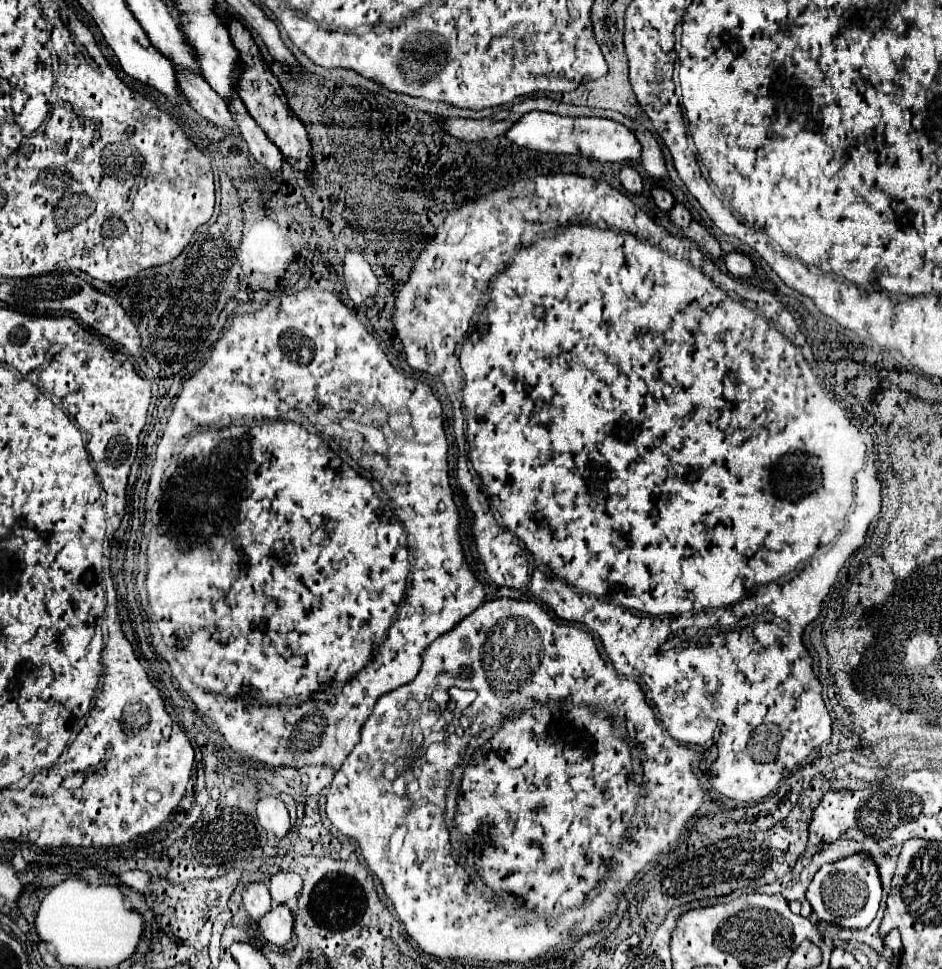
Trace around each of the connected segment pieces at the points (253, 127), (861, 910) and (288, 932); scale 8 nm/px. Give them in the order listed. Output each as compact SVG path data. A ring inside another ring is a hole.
M233 97L229 101L229 107L233 111L233 117L237 119L237 129L243 135L243 139L247 141L249 151L255 157L255 161L271 173L281 171L281 165L283 165L281 151L267 139L267 135L261 131L261 127L251 119L251 115L245 111L243 101Z
M853 855L849 859L829 863L821 867L813 877L807 889L807 901L811 903L819 921L833 921L843 929L867 927L881 903L881 881L877 875L877 867L873 867L873 861L867 855Z
M287 905L273 907L271 913L261 921L263 939L279 949L285 949L287 943L293 941L293 915Z

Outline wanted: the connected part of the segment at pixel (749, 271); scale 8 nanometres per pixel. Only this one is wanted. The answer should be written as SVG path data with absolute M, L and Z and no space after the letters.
M729 253L729 255L725 257L725 263L727 263L729 273L731 273L733 277L737 277L737 279L749 279L749 277L755 273L753 263L751 263L751 259L749 259L747 255Z

